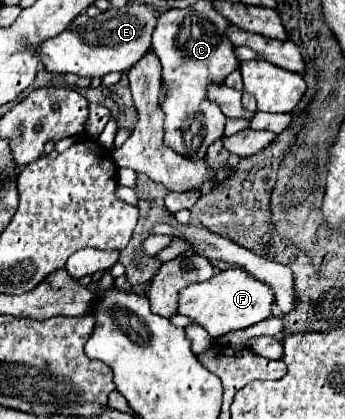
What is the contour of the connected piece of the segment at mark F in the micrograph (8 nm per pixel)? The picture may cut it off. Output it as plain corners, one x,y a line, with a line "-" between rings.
233,267
233,269
217,273
209,281
181,289
179,313
187,315
189,319
193,319
201,327
205,327
209,331
209,335
213,339
217,339
217,337
227,335
229,331
245,329
245,327
251,327
259,321
273,317
273,303
275,303
275,295
267,283
251,277
243,269

